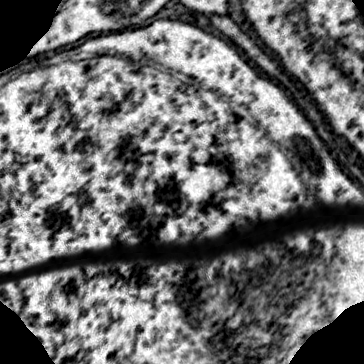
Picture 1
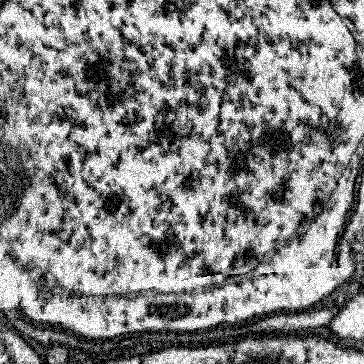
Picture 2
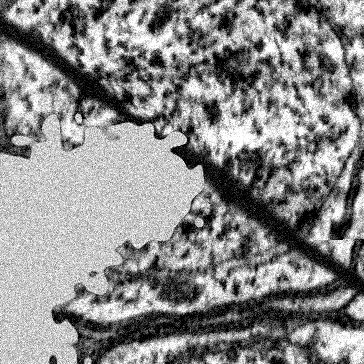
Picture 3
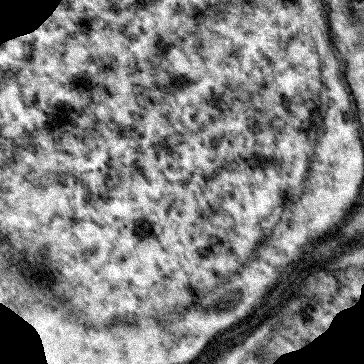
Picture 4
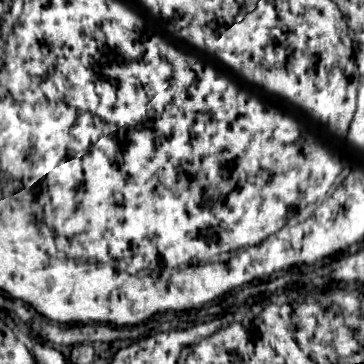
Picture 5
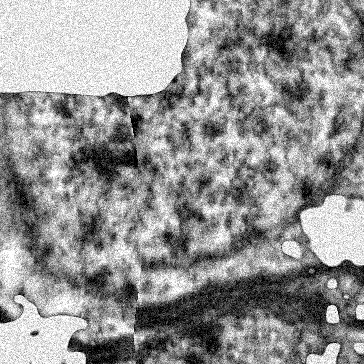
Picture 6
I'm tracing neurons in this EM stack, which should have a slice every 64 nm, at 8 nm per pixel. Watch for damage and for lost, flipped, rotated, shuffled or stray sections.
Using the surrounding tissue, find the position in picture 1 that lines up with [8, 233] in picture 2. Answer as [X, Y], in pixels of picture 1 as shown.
[313, 250]

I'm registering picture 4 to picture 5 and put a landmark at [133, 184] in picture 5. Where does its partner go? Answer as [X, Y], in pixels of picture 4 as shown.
[130, 234]

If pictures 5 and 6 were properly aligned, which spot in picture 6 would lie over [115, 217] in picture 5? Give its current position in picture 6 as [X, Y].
[93, 241]

